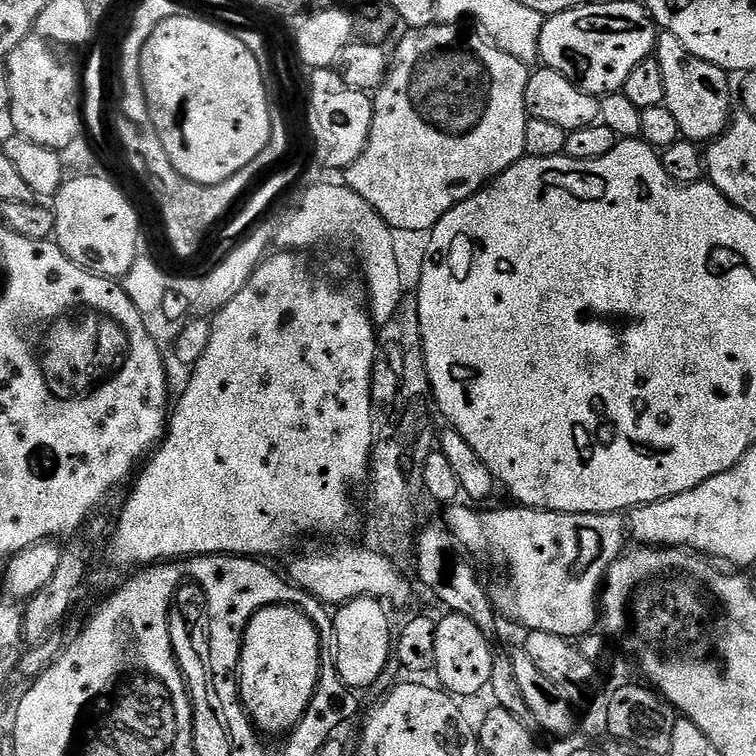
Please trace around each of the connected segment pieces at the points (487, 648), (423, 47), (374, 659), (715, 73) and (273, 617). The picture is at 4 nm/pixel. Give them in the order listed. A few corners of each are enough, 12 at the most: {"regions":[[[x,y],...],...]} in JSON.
{"regions":[[[468,617],[436,620],[434,676],[453,697],[490,682],[493,641]],[[411,29],[342,180],[431,233],[526,153],[529,65]],[[370,596],[335,609],[336,665],[371,689],[394,656],[387,610]],[[659,33],[654,58],[681,137],[728,131],[729,73]],[[278,604],[244,632],[237,687],[261,733],[289,733],[320,679],[320,632]]]}

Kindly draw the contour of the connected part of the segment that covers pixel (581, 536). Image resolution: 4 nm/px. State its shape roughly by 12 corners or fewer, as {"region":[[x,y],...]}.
{"region":[[523,506],[442,520],[508,581],[490,592],[528,632],[597,627],[623,515]]}

